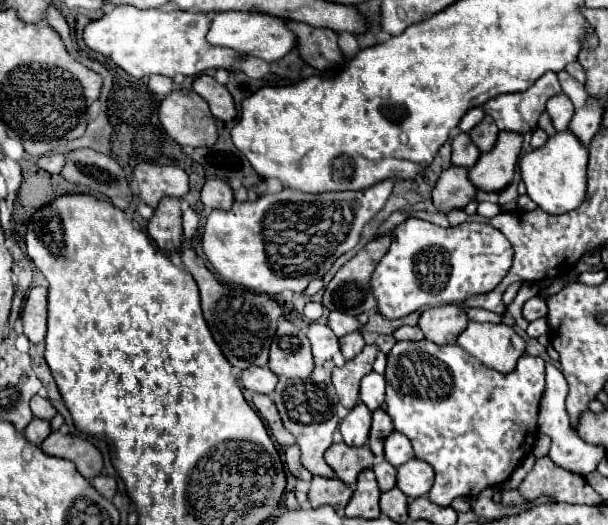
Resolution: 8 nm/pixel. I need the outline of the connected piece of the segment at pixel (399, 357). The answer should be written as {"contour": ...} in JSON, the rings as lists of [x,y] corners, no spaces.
{"contour":[[[422,339],[422,341],[398,341],[392,351],[388,353],[388,361],[386,361],[386,413],[390,415],[392,423],[394,423],[394,431],[406,435],[414,447],[414,453],[418,459],[430,463],[434,467],[434,473],[436,473],[436,479],[434,479],[434,485],[428,493],[430,501],[434,501],[436,505],[450,505],[452,499],[456,497],[476,497],[482,489],[486,487],[492,487],[492,485],[498,485],[502,481],[506,481],[512,471],[516,469],[516,465],[532,451],[532,445],[536,441],[536,433],[538,433],[538,425],[536,425],[536,419],[538,419],[538,409],[540,409],[540,399],[544,395],[544,361],[540,357],[532,357],[532,355],[522,355],[518,359],[518,365],[512,373],[498,373],[486,365],[482,365],[476,357],[468,355],[462,347],[458,345],[434,345],[430,343],[428,339]]]}

